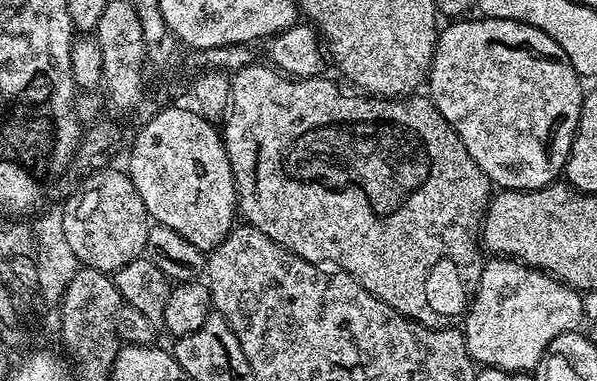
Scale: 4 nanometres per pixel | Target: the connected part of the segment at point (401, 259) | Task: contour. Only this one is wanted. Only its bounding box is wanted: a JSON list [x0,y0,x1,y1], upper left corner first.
[221,64,493,320]

